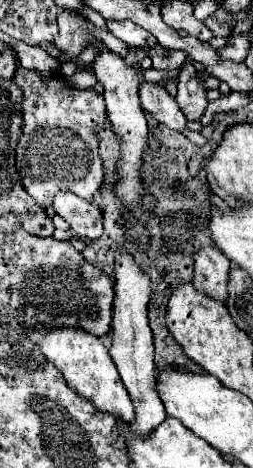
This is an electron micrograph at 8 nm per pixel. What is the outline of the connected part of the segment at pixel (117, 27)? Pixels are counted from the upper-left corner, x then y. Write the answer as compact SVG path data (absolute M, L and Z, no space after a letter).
M107 20L107 26L119 40L123 40L129 46L143 46L143 48L155 46L155 36L151 32L139 28L137 24L133 24L131 20L123 20L123 22Z

